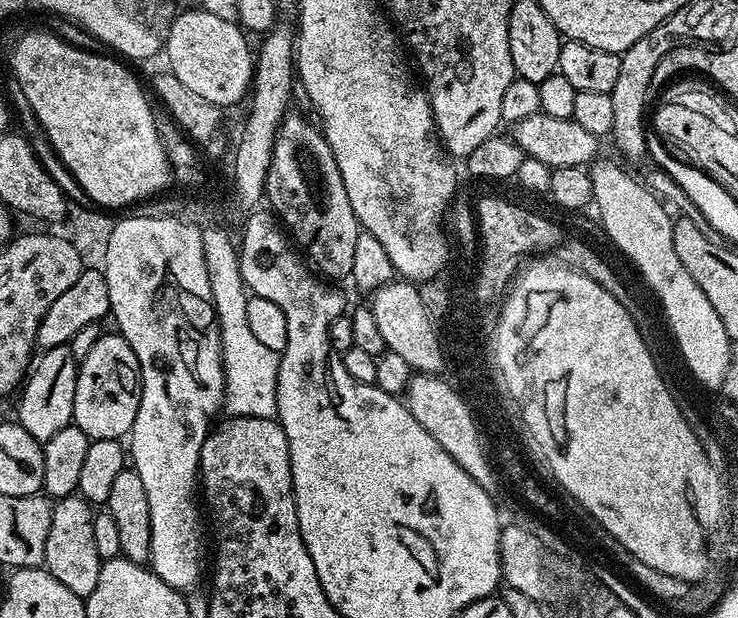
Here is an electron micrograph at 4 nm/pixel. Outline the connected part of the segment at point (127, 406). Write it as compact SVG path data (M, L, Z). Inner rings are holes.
M119 334L100 335L94 350L78 364L73 421L92 440L120 440L131 433L139 405L140 367L134 350Z

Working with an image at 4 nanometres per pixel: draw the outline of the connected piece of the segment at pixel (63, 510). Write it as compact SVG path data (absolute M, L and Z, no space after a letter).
M73 494L62 498L53 503L50 534L46 534L43 567L47 568L54 578L58 578L58 582L62 582L66 590L81 598L94 594L94 585L98 582L102 563L98 550L94 547L93 515L93 505L83 496Z

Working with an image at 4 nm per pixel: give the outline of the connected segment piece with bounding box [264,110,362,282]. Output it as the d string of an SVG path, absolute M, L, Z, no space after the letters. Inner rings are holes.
M295 110L285 115L284 121L280 124L280 132L276 136L264 191L267 203L272 203L271 211L282 221L295 247L307 257L311 267L329 281L344 282L340 280L347 281L351 277L354 244L362 229L350 206L350 198L346 198L346 186L342 183L342 170L338 170L338 162L334 162L334 150L330 150L330 142L326 142L323 131L313 121L312 124L306 117L299 116Z

